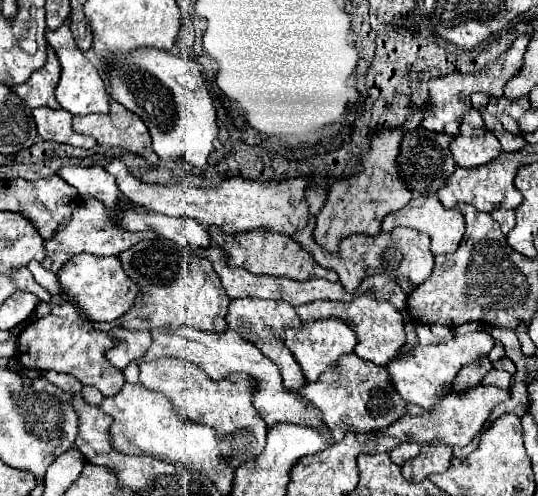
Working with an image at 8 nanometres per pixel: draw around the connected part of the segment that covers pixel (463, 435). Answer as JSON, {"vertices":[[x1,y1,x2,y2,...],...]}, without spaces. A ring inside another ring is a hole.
{"vertices":[[477,386,473,390,469,390,469,394,457,396,451,394,449,398,445,398,445,402,441,404,441,410,429,410,425,416,403,416,397,422,393,422,391,426,387,426,383,432,387,436,393,436,401,442,405,440,413,440,417,444,433,444,437,438,443,440,447,446,467,446,481,430,483,422,489,418,489,412,493,410,495,404,499,404,501,400,507,400,509,392,507,390,499,390,493,386]]}

